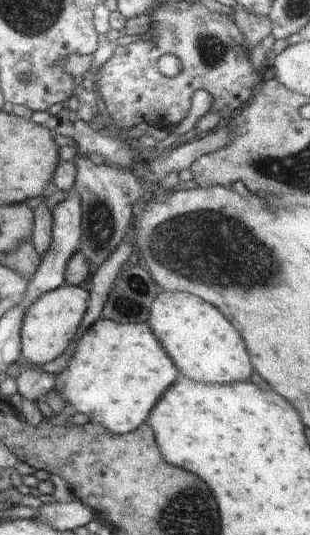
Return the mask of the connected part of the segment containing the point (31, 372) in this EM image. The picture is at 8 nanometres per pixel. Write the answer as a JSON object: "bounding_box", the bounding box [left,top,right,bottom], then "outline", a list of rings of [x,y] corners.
{"bounding_box":[17,366,57,399],"outline":[[[34,366],[17,367],[18,392],[26,399],[43,398],[57,387],[57,375],[42,373]]]}

